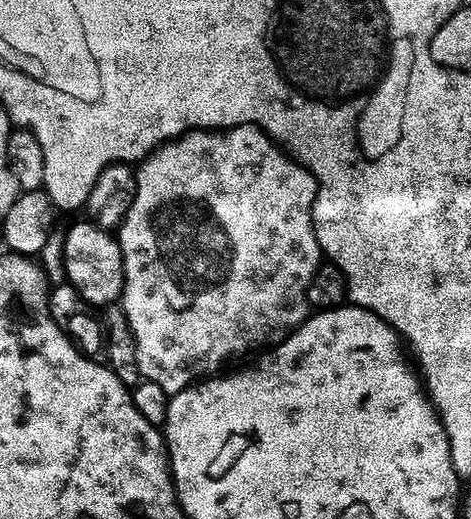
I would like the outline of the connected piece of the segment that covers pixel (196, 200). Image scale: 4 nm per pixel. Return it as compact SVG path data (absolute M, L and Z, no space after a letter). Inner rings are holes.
M245 123L239 127L216 131L191 129L186 134L179 135L177 139L163 143L152 154L141 160L137 164L134 180L136 181L136 197L132 201L132 209L128 209L128 213L123 217L116 231L116 238L122 250L124 281L126 282L120 302L128 317L128 325L138 328L134 333L138 374L143 380L147 379L148 382L155 383L163 391L163 396L175 395L195 381L213 376L221 368L218 366L233 355L242 355L245 351L257 352L267 345L281 343L308 318L312 308L306 294L309 291L310 282L324 259L320 245L316 241L314 218L310 212L316 201L318 183L308 168L303 167L294 155L283 150L261 127ZM209 319L210 331L141 331L141 327L146 327L149 323L155 323L158 327L178 327L181 323L186 327L198 327Z

